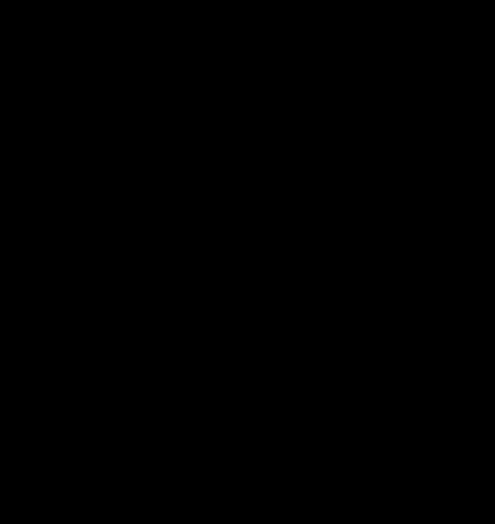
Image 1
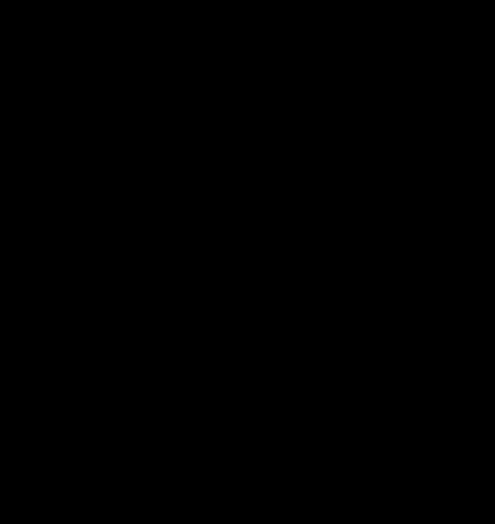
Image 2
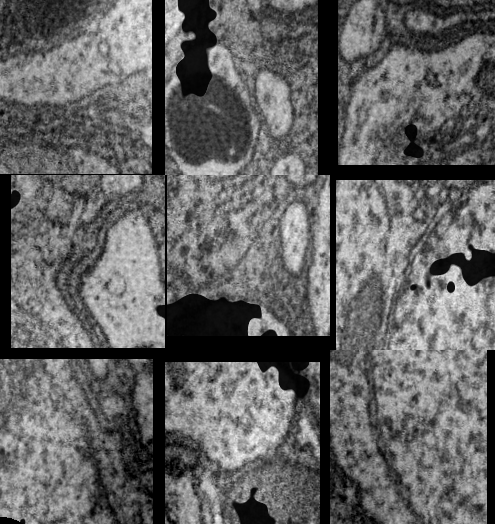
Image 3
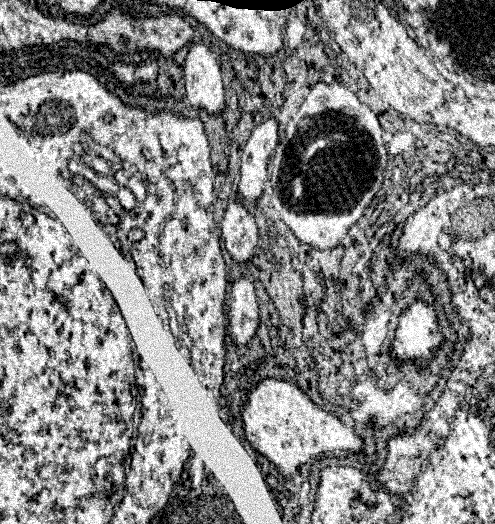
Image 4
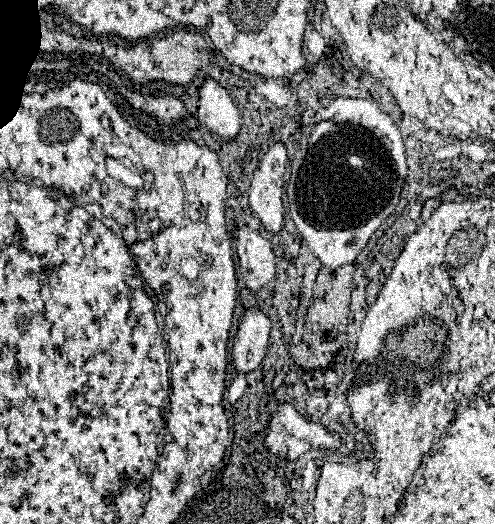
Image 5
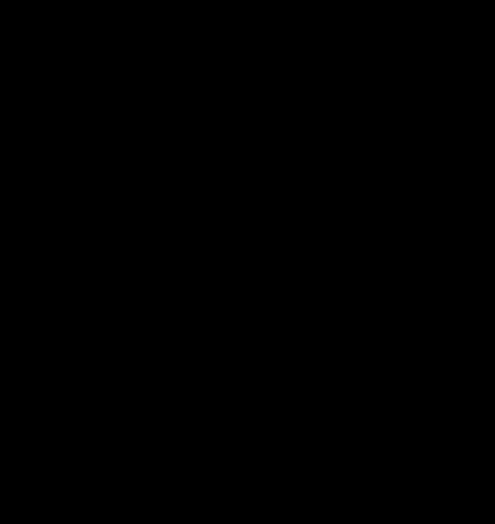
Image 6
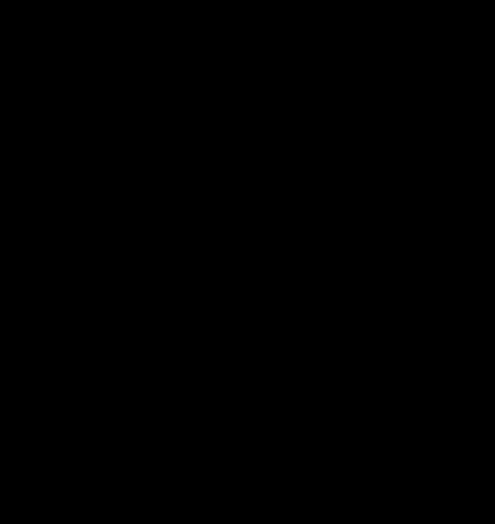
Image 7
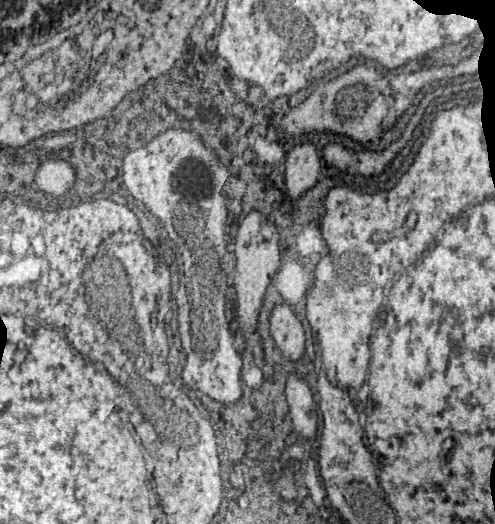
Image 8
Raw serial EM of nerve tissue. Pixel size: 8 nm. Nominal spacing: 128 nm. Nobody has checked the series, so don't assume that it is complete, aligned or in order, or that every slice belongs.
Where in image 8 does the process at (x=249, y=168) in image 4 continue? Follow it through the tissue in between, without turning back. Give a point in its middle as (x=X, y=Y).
(x=255, y=246)

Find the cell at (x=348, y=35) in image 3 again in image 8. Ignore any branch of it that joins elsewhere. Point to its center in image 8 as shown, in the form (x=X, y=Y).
(x=302, y=162)

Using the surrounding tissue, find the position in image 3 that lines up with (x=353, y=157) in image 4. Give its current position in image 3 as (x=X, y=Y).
(x=181, y=118)

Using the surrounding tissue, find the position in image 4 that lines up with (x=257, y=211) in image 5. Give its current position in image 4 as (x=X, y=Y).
(x=242, y=207)

